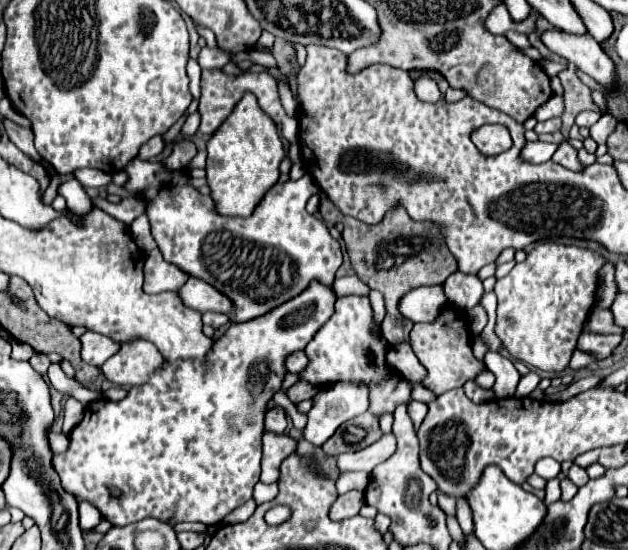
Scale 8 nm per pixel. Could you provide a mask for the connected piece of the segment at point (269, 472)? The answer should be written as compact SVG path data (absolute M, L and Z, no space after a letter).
M264 433L264 453L262 453L262 483L278 481L278 467L286 455L296 451L296 441L288 435Z

